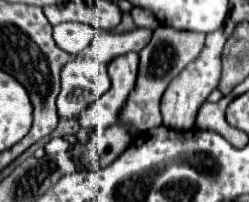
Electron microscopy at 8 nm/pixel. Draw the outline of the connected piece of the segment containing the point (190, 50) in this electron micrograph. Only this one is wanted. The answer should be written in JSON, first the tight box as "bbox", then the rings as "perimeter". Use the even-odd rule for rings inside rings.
{"bbox":[121,26,205,130],"perimeter":[[[159,26],[151,38],[151,42],[139,52],[141,64],[139,64],[139,76],[137,76],[137,86],[133,90],[133,94],[129,96],[125,110],[121,112],[121,118],[129,124],[133,124],[135,130],[149,130],[149,128],[157,128],[163,126],[163,118],[161,118],[161,98],[165,88],[169,86],[169,82],[189,64],[193,62],[201,50],[203,50],[203,40],[205,34],[201,32],[181,32],[181,30],[173,30],[171,26]]]}

